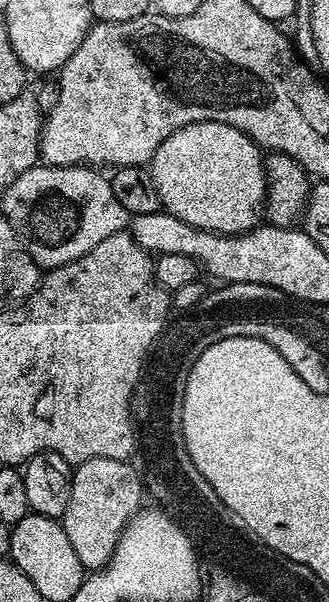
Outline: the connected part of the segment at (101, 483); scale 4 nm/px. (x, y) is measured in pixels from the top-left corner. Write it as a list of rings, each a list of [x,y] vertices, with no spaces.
[[[94,458],[74,467],[69,508],[65,508],[61,521],[65,536],[69,536],[69,544],[73,544],[73,552],[77,552],[77,560],[81,560],[84,571],[102,570],[113,556],[123,529],[141,509],[135,502],[135,497],[140,496],[141,481],[138,469],[130,461]]]

